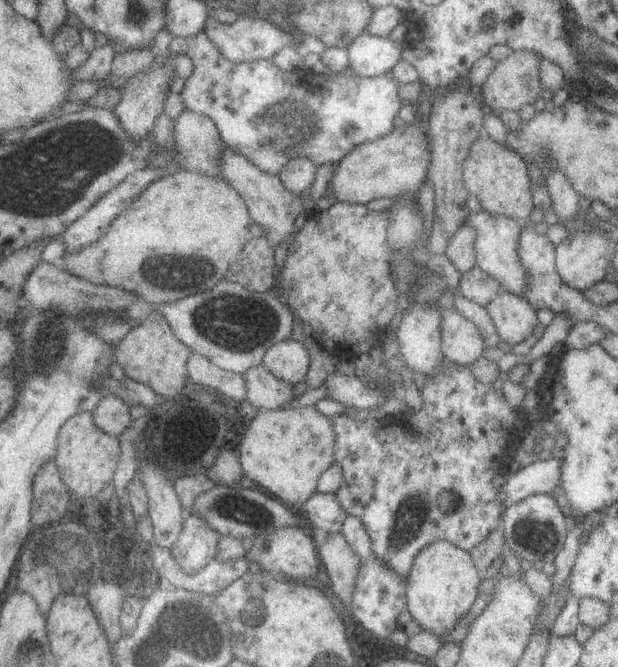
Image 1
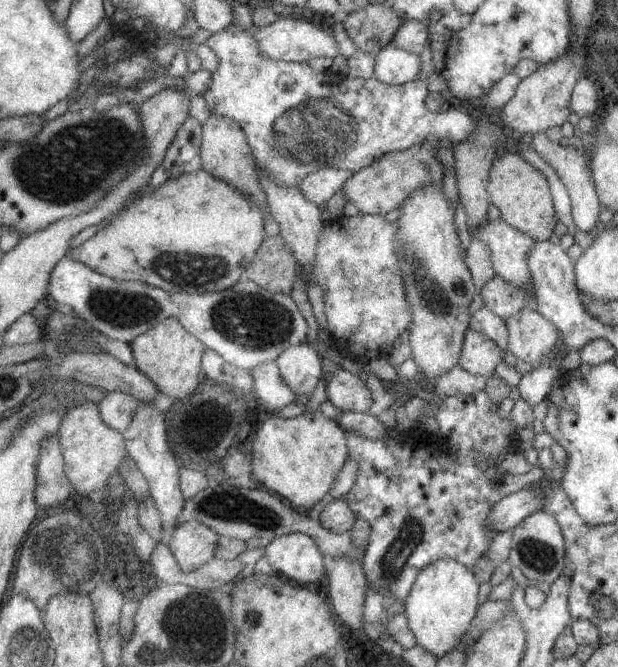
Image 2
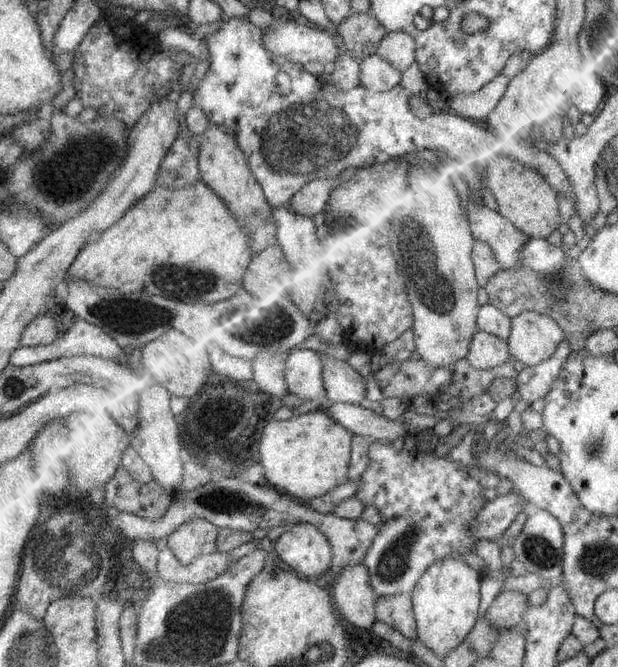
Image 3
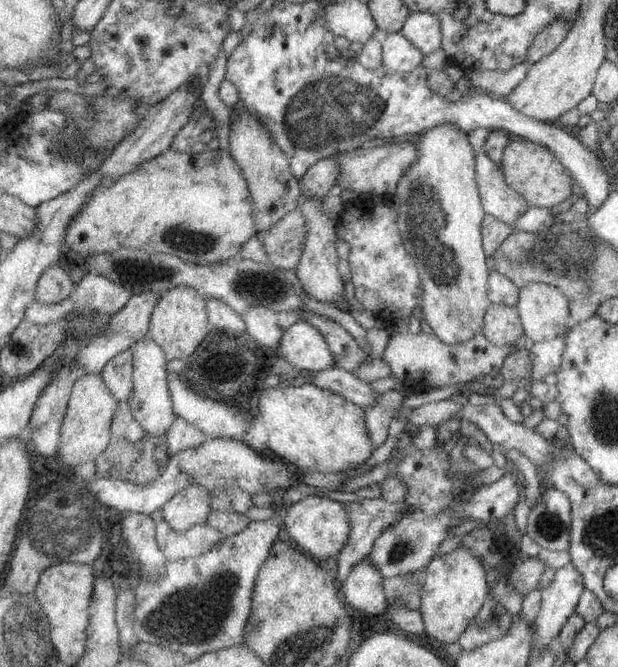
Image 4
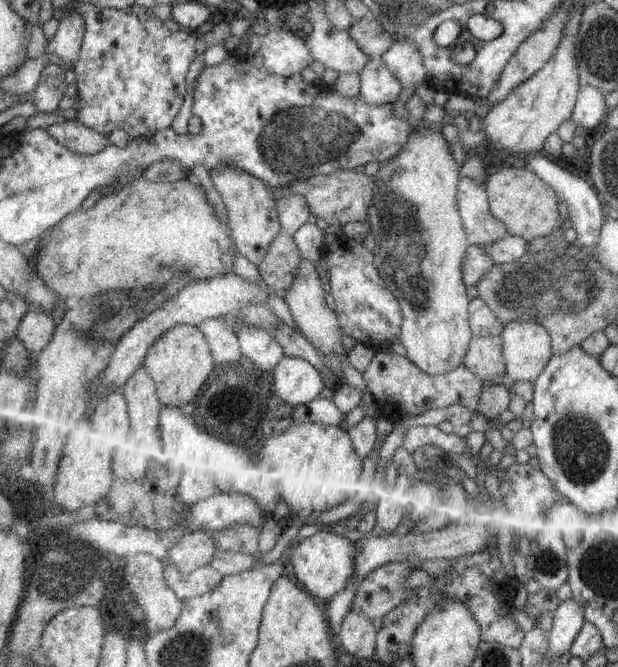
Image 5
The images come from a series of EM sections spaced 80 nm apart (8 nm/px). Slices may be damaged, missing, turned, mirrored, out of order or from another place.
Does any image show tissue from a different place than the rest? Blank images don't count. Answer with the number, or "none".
none

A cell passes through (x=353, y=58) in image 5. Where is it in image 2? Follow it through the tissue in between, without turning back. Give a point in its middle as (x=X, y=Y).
(x=293, y=40)

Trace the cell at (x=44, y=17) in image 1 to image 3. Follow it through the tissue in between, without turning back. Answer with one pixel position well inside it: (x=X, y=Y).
(x=72, y=29)

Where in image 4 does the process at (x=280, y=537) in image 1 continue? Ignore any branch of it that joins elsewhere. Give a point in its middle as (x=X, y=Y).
(x=320, y=525)

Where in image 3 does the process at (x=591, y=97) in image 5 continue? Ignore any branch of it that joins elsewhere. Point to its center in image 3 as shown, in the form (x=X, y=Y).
(x=588, y=88)

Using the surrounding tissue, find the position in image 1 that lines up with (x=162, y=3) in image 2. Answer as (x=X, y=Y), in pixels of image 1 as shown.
(x=129, y=9)

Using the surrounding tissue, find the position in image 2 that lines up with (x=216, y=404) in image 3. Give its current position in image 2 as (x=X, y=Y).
(x=211, y=407)

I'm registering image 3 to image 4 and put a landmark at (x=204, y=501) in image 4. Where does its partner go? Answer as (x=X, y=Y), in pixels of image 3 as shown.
(x=208, y=535)

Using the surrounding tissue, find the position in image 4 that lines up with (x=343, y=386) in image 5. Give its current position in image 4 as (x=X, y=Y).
(x=359, y=361)

